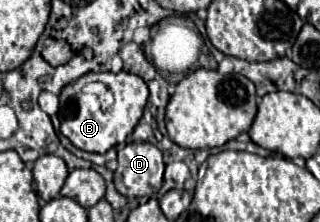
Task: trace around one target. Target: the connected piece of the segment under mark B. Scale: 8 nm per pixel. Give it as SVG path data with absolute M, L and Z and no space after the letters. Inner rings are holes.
M110 71L86 73L80 79L68 83L60 91L60 111L58 111L60 131L66 139L70 139L72 145L76 145L82 151L106 153L110 147L116 147L128 139L128 135L132 133L132 129L138 125L140 117L142 117L146 101L148 101L148 85L138 75L132 75L126 71L120 71L120 73L110 73ZM92 81L104 83L114 93L114 105L108 107L106 111L100 109L100 103L96 97L82 93L82 87L86 83L92 83Z

